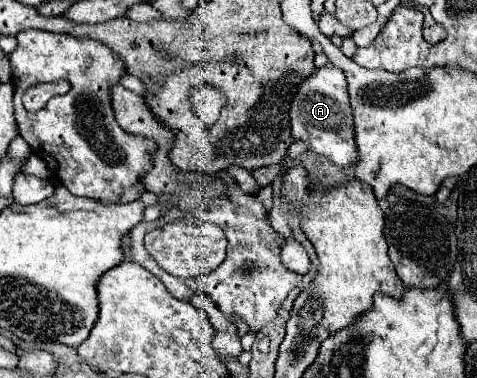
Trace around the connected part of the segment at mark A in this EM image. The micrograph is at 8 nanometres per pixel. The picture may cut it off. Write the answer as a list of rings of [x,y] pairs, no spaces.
[[[325,65],[301,83],[291,103],[291,133],[293,139],[303,139],[311,151],[325,155],[339,167],[351,167],[357,161],[359,153],[355,147],[347,81],[339,67]]]

